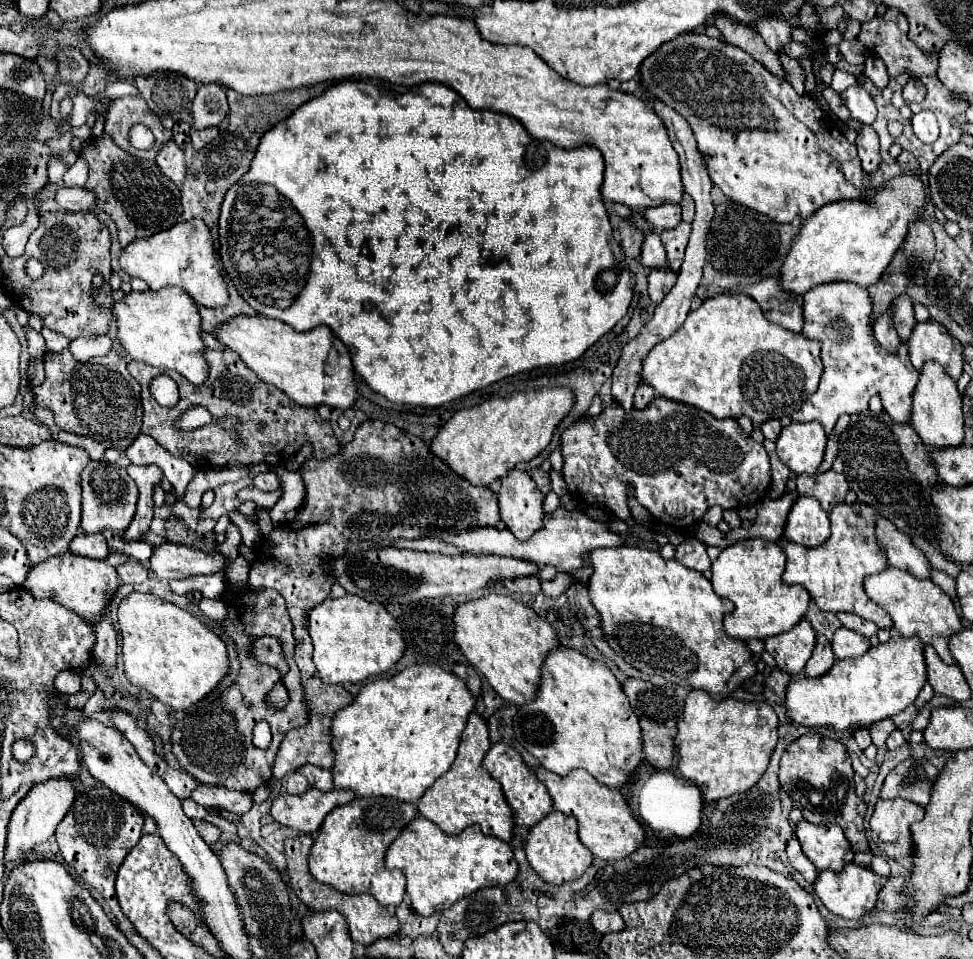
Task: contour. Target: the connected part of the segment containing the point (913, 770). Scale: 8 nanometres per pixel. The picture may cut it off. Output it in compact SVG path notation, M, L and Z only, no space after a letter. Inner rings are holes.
M906 758L886 776L880 798L906 798L926 806L936 776L938 770L926 758Z

